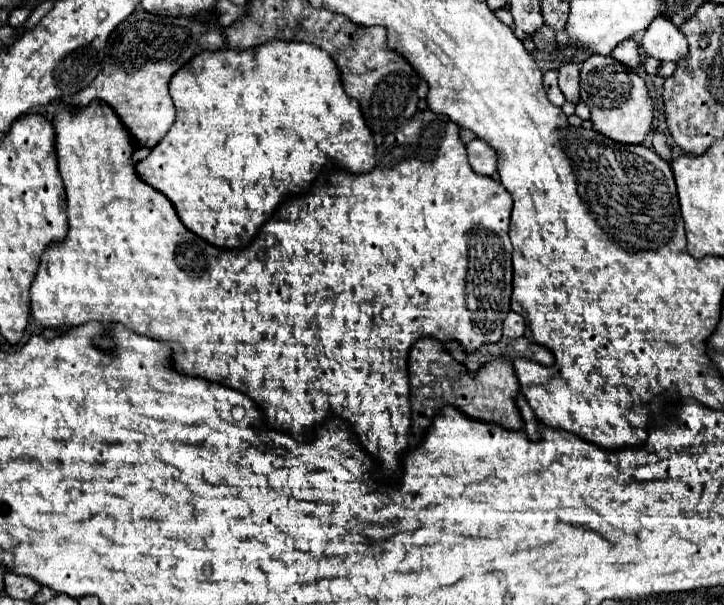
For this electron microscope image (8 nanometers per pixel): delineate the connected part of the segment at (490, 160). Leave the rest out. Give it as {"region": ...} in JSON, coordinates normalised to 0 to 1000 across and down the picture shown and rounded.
{"region":[[[651,231],[645,238],[645,261],[656,288],[678,291],[686,281],[686,255],[681,255],[681,245],[675,245],[667,231]]]}

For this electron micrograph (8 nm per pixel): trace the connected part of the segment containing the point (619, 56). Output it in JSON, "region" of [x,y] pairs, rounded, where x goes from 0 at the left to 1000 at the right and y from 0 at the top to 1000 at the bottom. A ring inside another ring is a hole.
{"region":[[[872,63],[863,66],[863,69],[858,69],[858,73],[852,73],[852,76],[844,83],[844,93],[847,93],[852,102],[869,109],[869,112],[880,112],[880,109],[885,106],[883,76],[880,76],[877,66],[872,66]]]}

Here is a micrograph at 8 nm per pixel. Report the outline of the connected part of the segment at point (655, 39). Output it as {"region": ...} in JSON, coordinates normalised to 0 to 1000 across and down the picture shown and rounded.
{"region":[[[919,26],[902,33],[885,63],[885,79],[894,93],[910,102],[935,102],[949,89],[949,66],[935,43]]]}

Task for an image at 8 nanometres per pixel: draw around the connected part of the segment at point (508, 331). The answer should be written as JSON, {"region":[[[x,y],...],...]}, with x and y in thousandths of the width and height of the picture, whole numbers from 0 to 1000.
{"region":[[[703,516],[703,522],[695,532],[695,559],[720,559],[722,549],[725,549],[722,522]]]}

